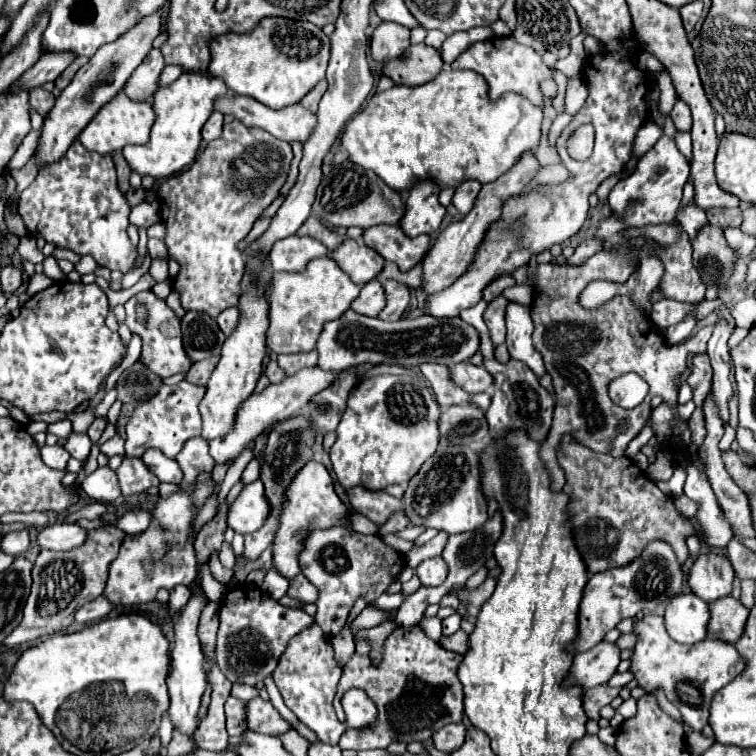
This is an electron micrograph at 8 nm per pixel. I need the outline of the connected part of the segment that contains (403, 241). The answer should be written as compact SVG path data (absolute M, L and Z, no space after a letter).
M375 225L365 229L363 241L367 247L383 255L385 261L391 261L399 271L409 271L425 259L433 241L429 235L419 235L415 239L403 235L399 225Z

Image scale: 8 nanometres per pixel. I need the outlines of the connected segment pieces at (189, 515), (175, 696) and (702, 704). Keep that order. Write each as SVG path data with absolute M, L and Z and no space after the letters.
M179 493L165 497L157 503L153 511L153 523L147 531L137 535L127 535L121 543L119 557L111 563L109 581L105 587L107 599L113 605L137 605L153 601L161 587L173 589L175 585L191 585L197 577L193 543L187 539L189 525L197 509L191 505L189 495Z
M195 593L195 595L191 595L189 603L183 607L181 613L177 613L173 617L173 623L175 623L175 643L171 647L173 669L171 669L171 675L167 677L169 697L171 697L169 721L173 723L175 729L179 729L187 737L191 737L191 733L197 729L197 711L199 711L199 701L201 701L203 687L205 687L203 651L201 651L201 641L197 637L197 623L199 623L199 615L207 601L205 601L203 593Z
M645 615L643 619L635 621L635 635L637 643L631 655L631 673L645 693L663 691L665 697L679 709L681 719L693 731L701 731L707 725L711 697L727 685L733 677L737 677L745 663L741 655L735 651L733 643L723 643L719 639L703 639L695 645L681 645L675 643L665 627L663 617L659 615Z

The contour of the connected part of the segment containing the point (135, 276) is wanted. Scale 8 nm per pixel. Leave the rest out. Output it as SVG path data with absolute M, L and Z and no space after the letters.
M147 252L147 256L143 262L143 265L139 269L132 271L132 272L129 272L123 276L122 281L121 281L122 288L129 289L132 286L134 286L134 284L139 281L141 276L146 271L148 271L150 264L151 264L151 258L149 256L149 253Z

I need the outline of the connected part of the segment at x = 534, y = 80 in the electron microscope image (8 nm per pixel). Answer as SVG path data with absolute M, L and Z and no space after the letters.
M493 37L489 41L479 41L467 47L461 55L451 64L452 69L470 69L483 75L489 83L491 99L497 99L503 93L519 93L531 99L535 105L543 105L543 95L539 91L539 81L551 77L551 71L541 61L541 55L535 53L531 47L523 47L513 37Z

